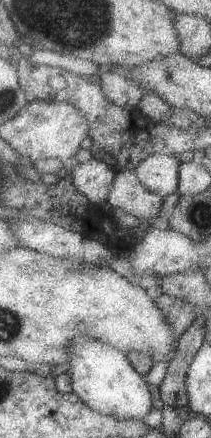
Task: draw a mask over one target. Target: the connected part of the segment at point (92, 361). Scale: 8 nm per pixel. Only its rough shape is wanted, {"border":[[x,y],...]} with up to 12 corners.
{"border":[[112,344],[69,346],[72,392],[93,410],[142,421],[145,376]]}

